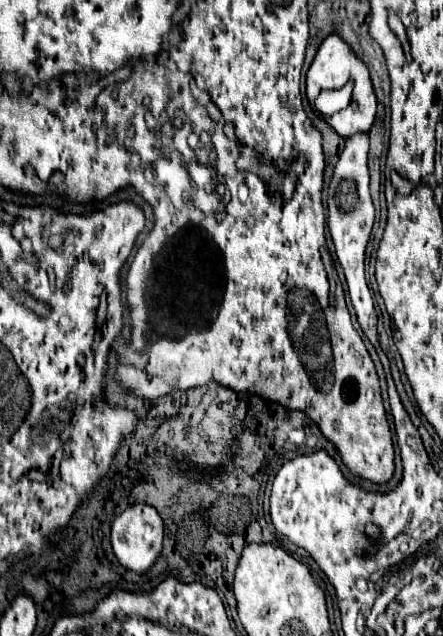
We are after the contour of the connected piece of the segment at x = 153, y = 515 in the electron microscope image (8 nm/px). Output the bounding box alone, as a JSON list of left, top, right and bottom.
[111,503,163,573]

